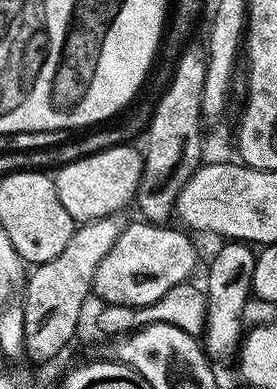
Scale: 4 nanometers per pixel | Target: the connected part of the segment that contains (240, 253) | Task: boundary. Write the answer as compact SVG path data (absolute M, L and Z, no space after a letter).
M227 240L215 254L211 267L207 270L207 340L205 349L208 358L227 358L236 353L245 334L243 309L247 298L252 297L253 268L256 251L248 243Z

